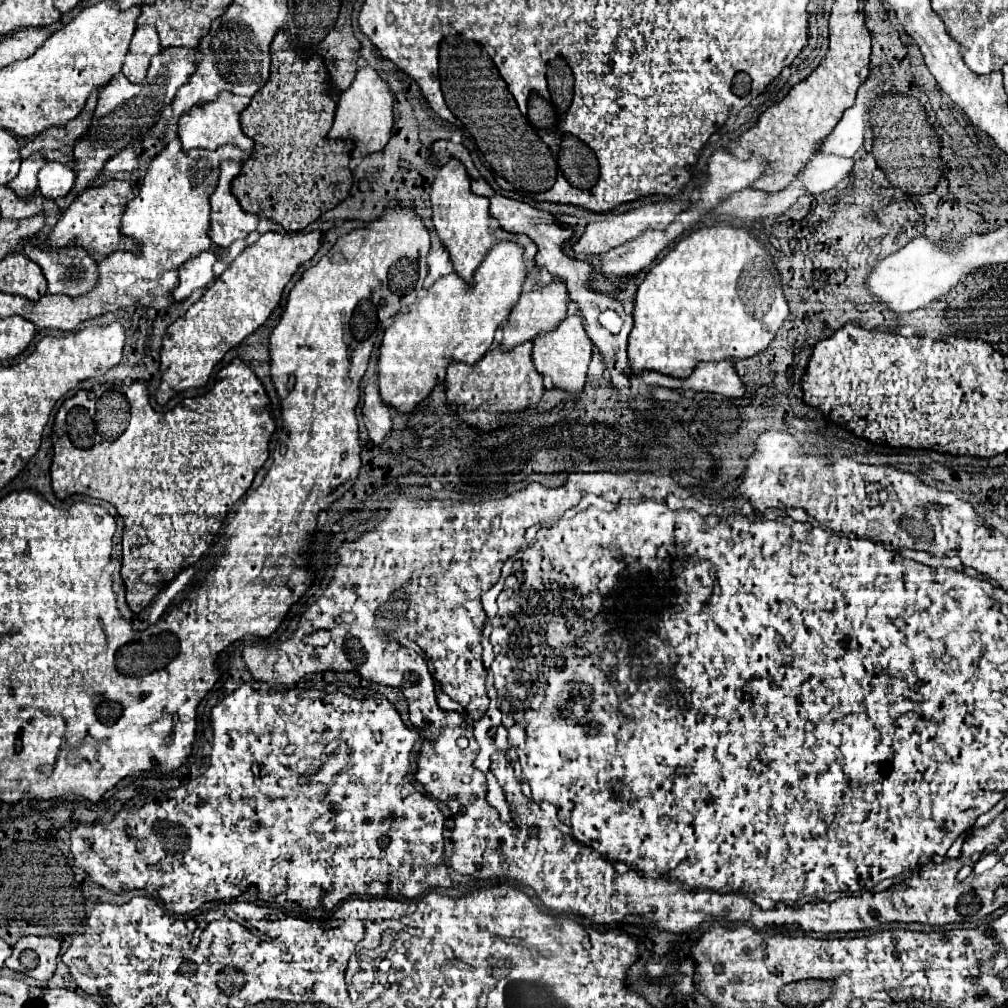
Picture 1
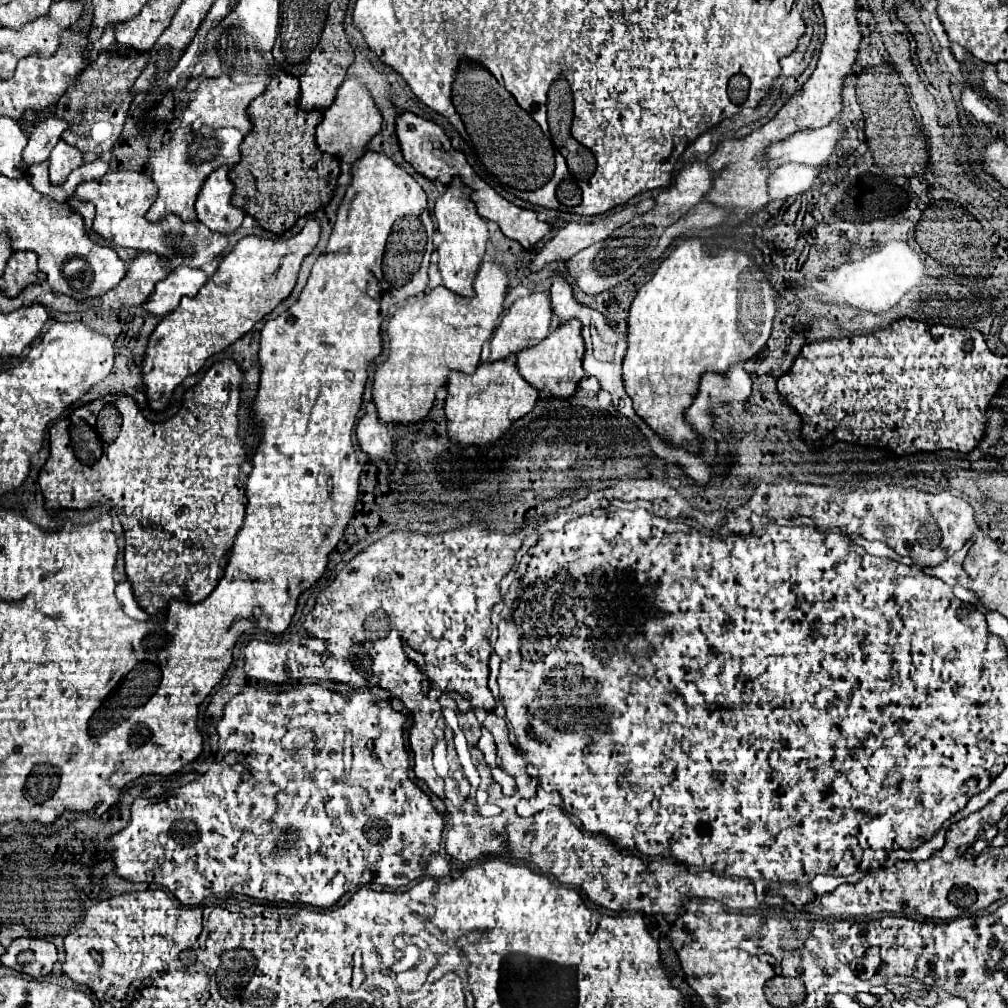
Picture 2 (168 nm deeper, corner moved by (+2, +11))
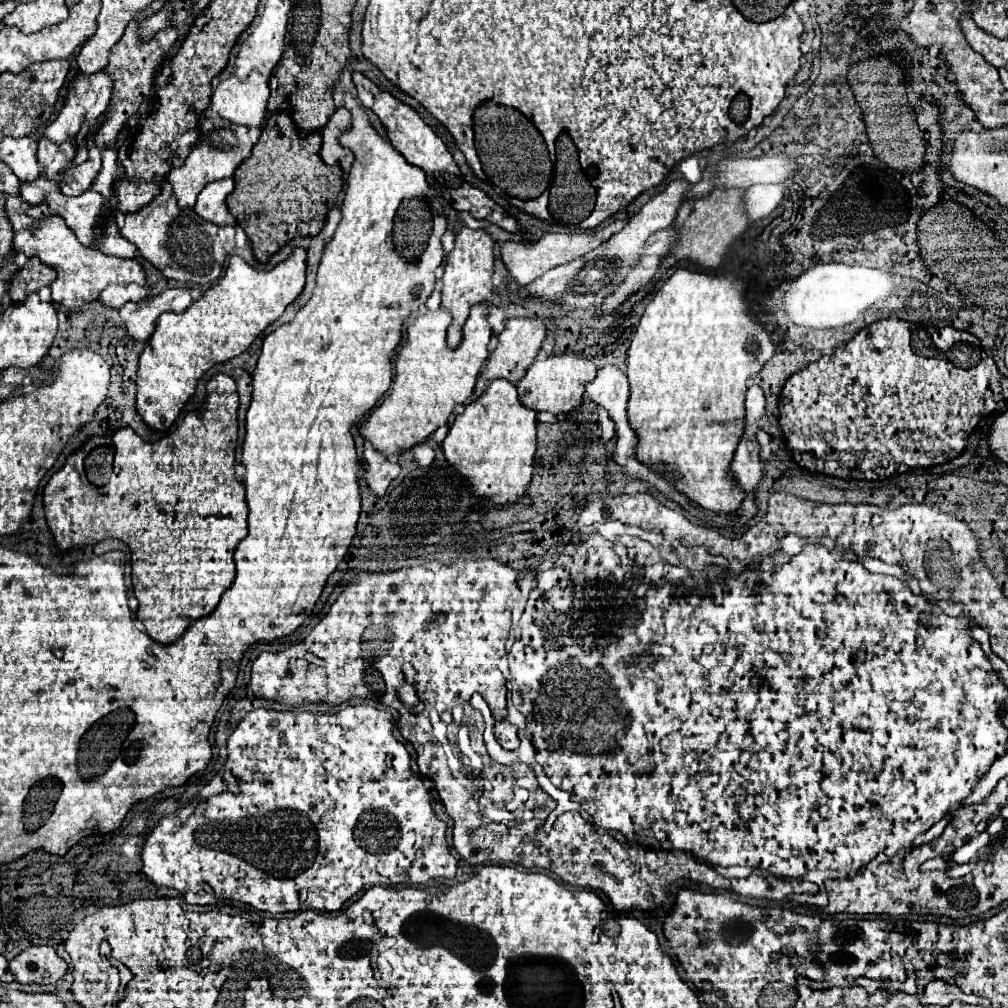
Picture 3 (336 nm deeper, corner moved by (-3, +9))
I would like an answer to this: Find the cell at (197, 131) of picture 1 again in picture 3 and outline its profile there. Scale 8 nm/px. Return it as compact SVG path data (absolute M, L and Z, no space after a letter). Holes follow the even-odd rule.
M251 71L245 81L231 75L229 79L217 83L205 115L221 115L237 125L261 127L267 115L267 101L269 79L259 71Z

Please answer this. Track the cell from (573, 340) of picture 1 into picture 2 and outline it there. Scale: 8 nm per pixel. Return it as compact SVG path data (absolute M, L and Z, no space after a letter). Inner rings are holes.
M570 319L568 323L562 323L558 329L554 329L544 341L540 341L536 347L528 347L518 353L518 371L520 375L532 383L538 391L544 391L548 395L556 397L570 397L576 393L580 379L584 377L582 369L582 357L584 357L584 339L582 339L582 327L578 319Z

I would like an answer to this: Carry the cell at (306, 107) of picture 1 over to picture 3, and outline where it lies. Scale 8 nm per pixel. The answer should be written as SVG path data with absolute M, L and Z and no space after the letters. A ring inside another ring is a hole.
M279 111L267 119L251 157L237 167L235 191L227 197L227 207L247 233L259 263L267 263L295 237L315 237L343 187L341 167L325 165L319 157L321 135L301 137L289 115L289 111Z

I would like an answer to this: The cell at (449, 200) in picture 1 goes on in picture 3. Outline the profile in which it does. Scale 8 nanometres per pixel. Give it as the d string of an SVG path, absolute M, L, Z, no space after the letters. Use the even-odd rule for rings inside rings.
M463 227L461 233L455 237L455 249L445 259L445 275L443 275L443 291L441 291L441 305L453 317L453 321L447 329L447 347L449 349L457 349L457 345L461 343L463 325L469 317L471 307L479 305L479 303L491 305L493 263L495 263L495 253L493 253L491 235L481 231L481 229L475 231L475 229Z

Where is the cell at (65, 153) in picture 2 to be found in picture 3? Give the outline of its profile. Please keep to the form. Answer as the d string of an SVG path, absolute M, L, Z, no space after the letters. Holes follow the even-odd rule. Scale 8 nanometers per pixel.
M89 147L89 159L79 165L79 167L71 167L61 175L61 193L75 197L79 193L85 193L91 183L95 181L97 173L101 169L101 149L99 147Z

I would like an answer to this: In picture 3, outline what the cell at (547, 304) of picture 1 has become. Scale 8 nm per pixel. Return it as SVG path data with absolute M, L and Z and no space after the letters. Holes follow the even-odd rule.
M509 319L509 321L505 321L505 329L497 337L497 347L491 351L481 377L485 381L507 379L517 385L517 381L521 381L521 377L525 375L525 369L529 369L537 351L541 349L545 335L547 335L545 321L539 321L539 319Z

